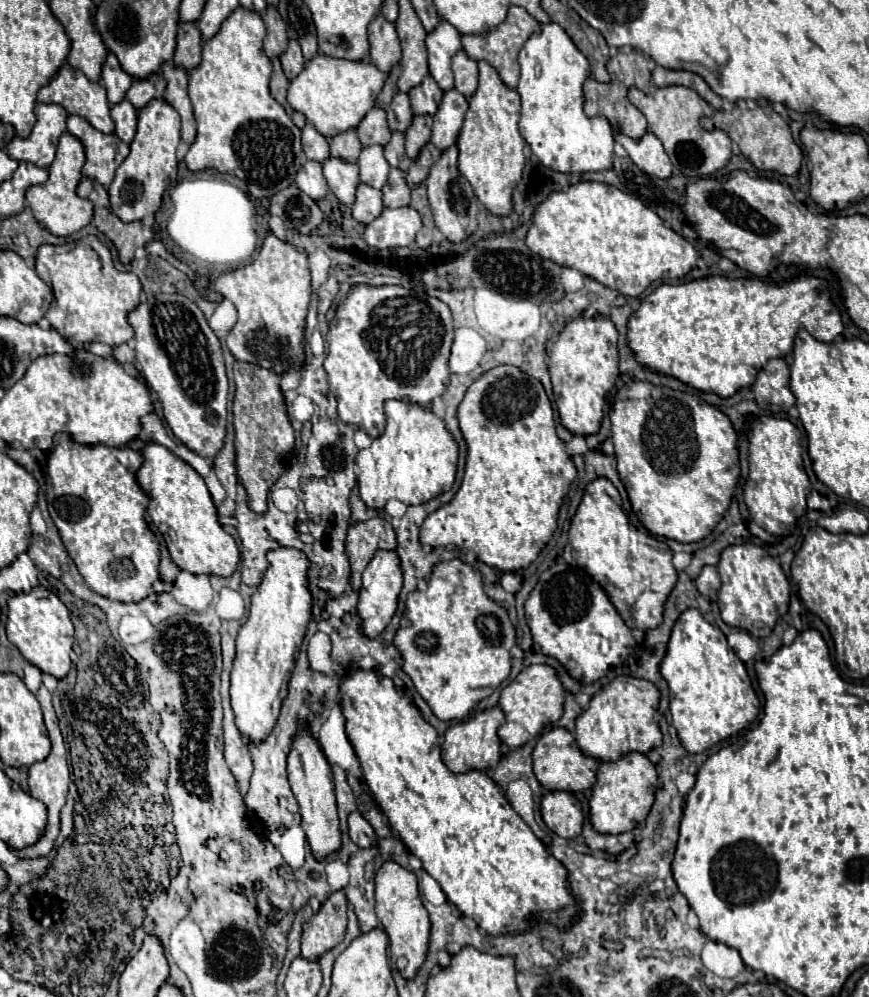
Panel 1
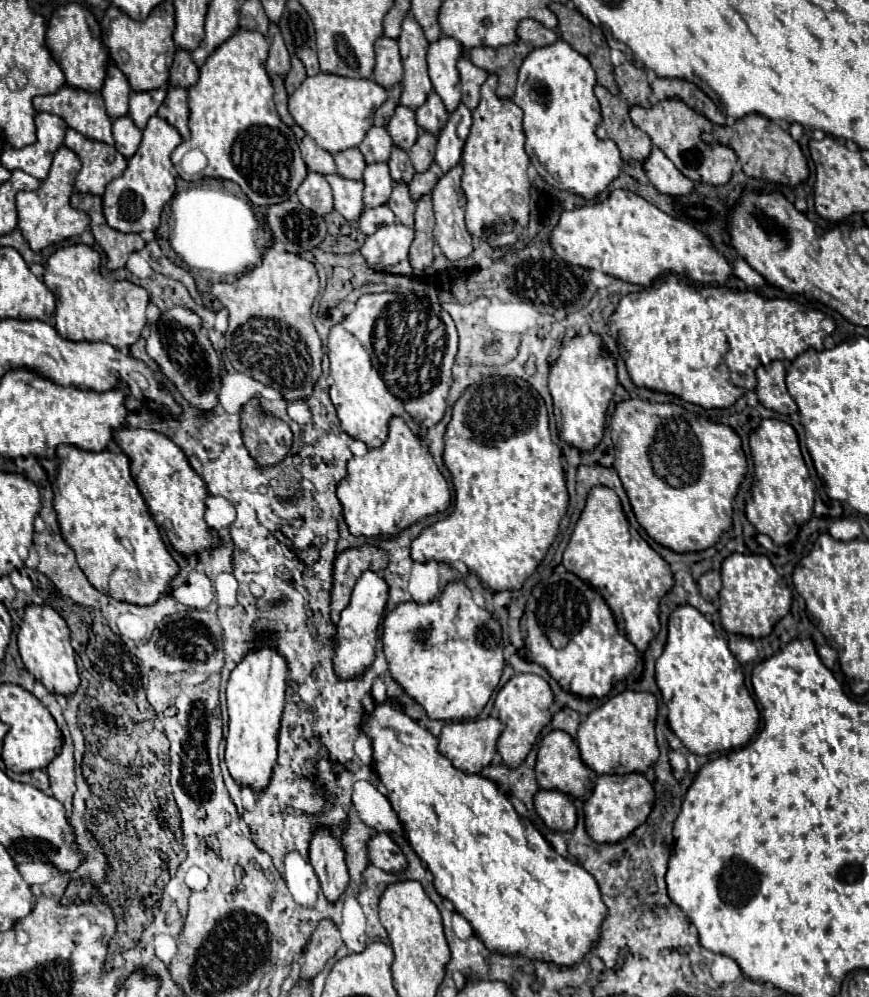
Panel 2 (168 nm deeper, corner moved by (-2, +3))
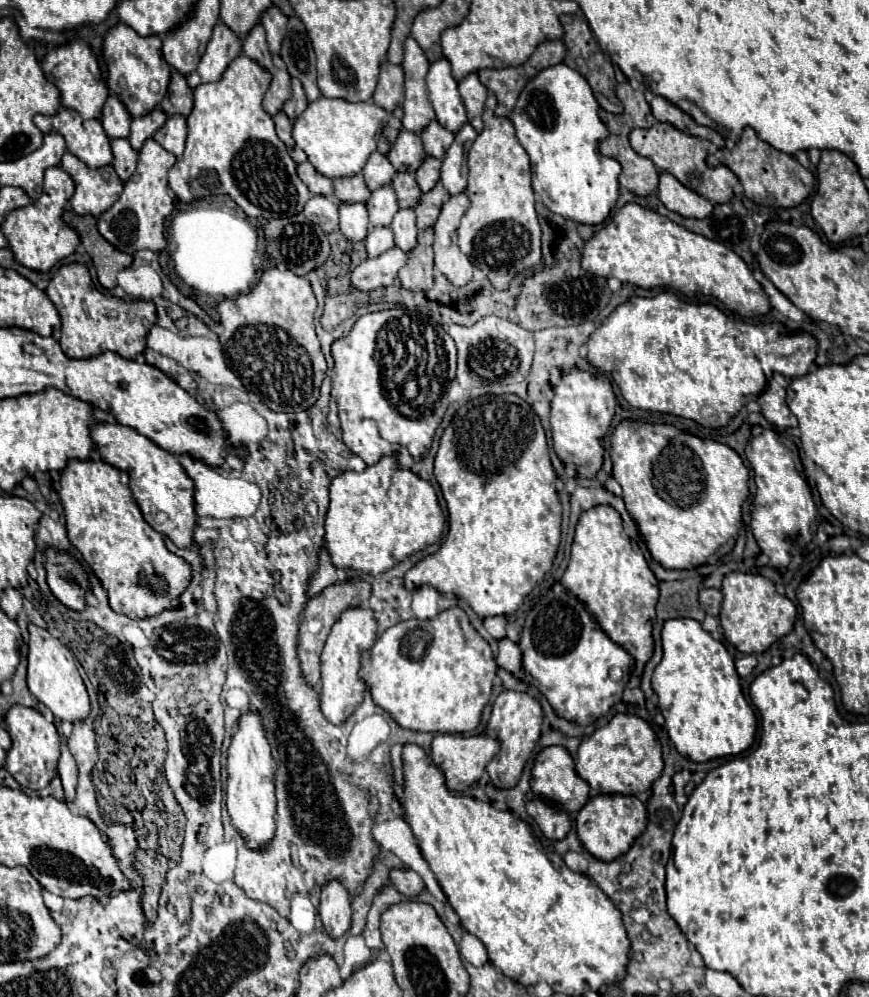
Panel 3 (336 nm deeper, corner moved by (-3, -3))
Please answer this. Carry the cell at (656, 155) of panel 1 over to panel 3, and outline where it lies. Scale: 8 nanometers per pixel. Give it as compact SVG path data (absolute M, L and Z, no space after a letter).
M661 171L659 175L659 187L657 187L657 195L661 199L661 203L673 211L679 213L683 217L695 217L695 219L703 219L707 215L711 215L713 211L713 203L709 199L705 199L703 195L687 189L685 185L681 185L671 173Z

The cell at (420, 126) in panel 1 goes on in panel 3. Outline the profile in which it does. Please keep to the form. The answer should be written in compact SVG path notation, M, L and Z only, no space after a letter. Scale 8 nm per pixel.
M427 155L425 161L421 163L421 167L415 171L415 179L417 179L417 183L419 183L419 187L421 187L423 193L429 191L437 183L439 169L441 169L441 161Z

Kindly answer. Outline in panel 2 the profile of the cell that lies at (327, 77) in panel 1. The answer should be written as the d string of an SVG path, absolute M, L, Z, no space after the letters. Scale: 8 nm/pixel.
M318 73L314 77L306 77L302 87L294 91L294 95L288 99L288 111L320 149L338 153L358 147L364 141L368 129L374 125L374 111L386 99L386 89L372 79L346 79L338 75Z

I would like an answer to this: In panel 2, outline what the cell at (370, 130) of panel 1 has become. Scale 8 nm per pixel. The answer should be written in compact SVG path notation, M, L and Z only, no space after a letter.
M372 127L362 141L360 147L364 159L368 165L372 163L388 163L390 153L392 153L392 139L384 127Z

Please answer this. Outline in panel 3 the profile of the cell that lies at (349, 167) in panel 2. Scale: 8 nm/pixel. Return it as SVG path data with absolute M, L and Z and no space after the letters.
M357 173L355 177L339 177L333 181L335 197L343 203L365 203L371 191L367 189L363 175Z

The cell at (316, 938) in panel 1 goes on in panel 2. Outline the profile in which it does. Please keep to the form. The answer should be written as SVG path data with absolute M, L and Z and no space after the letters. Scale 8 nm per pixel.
M322 921L312 933L310 943L304 951L304 963L302 963L300 977L306 981L314 979L326 967L328 959L336 955L340 947L342 947L342 939L340 939L338 927L332 921Z

